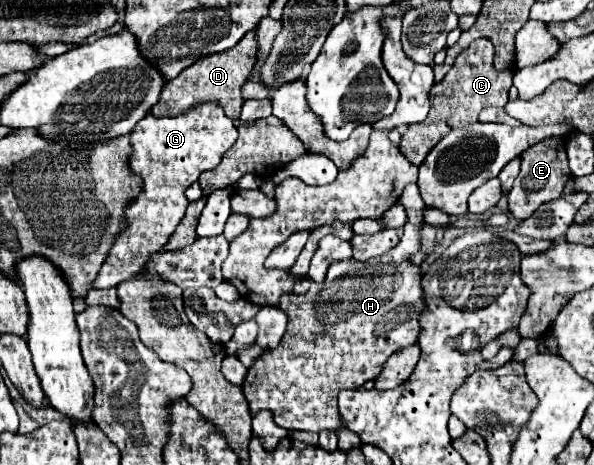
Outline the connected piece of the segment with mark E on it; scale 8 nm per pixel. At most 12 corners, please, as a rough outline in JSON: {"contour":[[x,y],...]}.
{"contour":[[565,136],[521,154],[507,196],[517,220],[559,198],[571,170]]}

